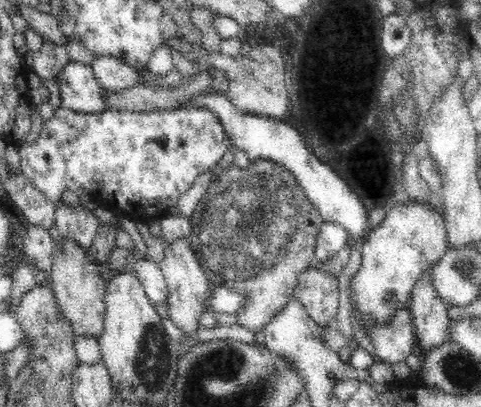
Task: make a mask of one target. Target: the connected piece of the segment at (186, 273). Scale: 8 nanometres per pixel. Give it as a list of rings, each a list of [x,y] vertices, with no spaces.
[[[189,236],[175,238],[171,242],[165,242],[164,259],[160,262],[160,269],[167,281],[169,289],[168,316],[172,322],[184,333],[193,334],[200,326],[200,317],[203,314],[203,302],[209,293],[209,280],[205,275],[205,268],[199,264],[197,253],[191,248]]]

